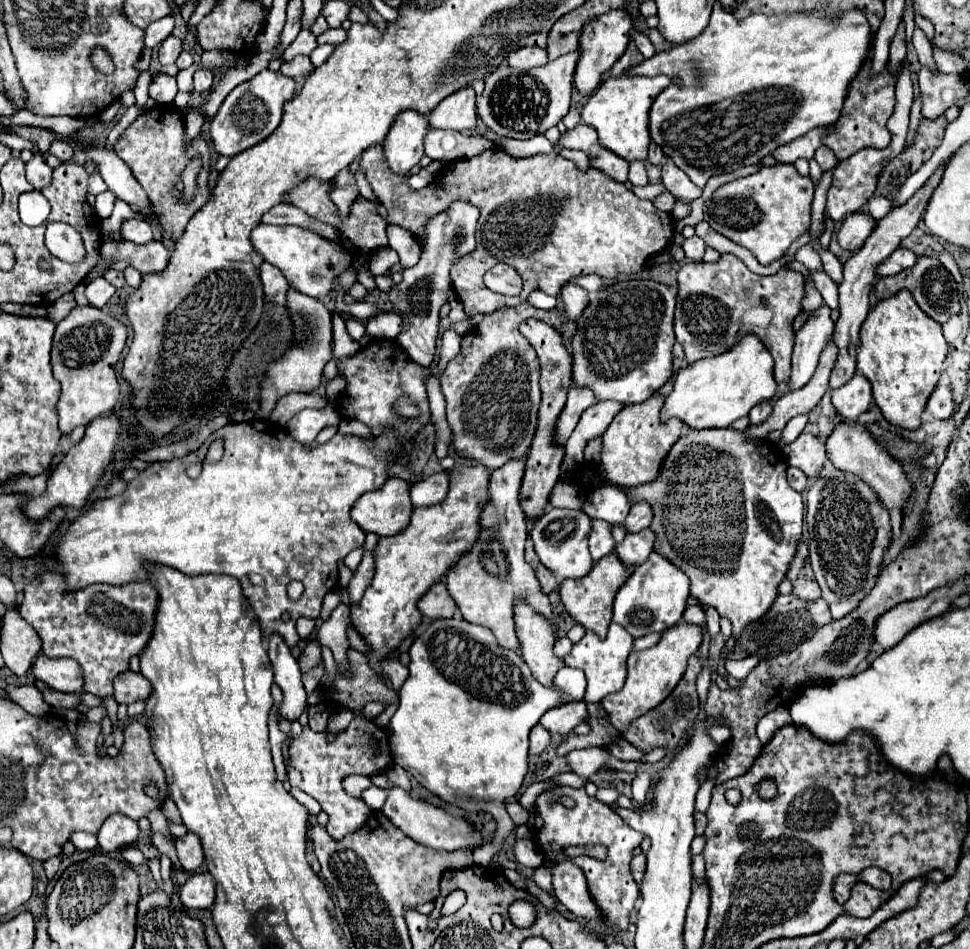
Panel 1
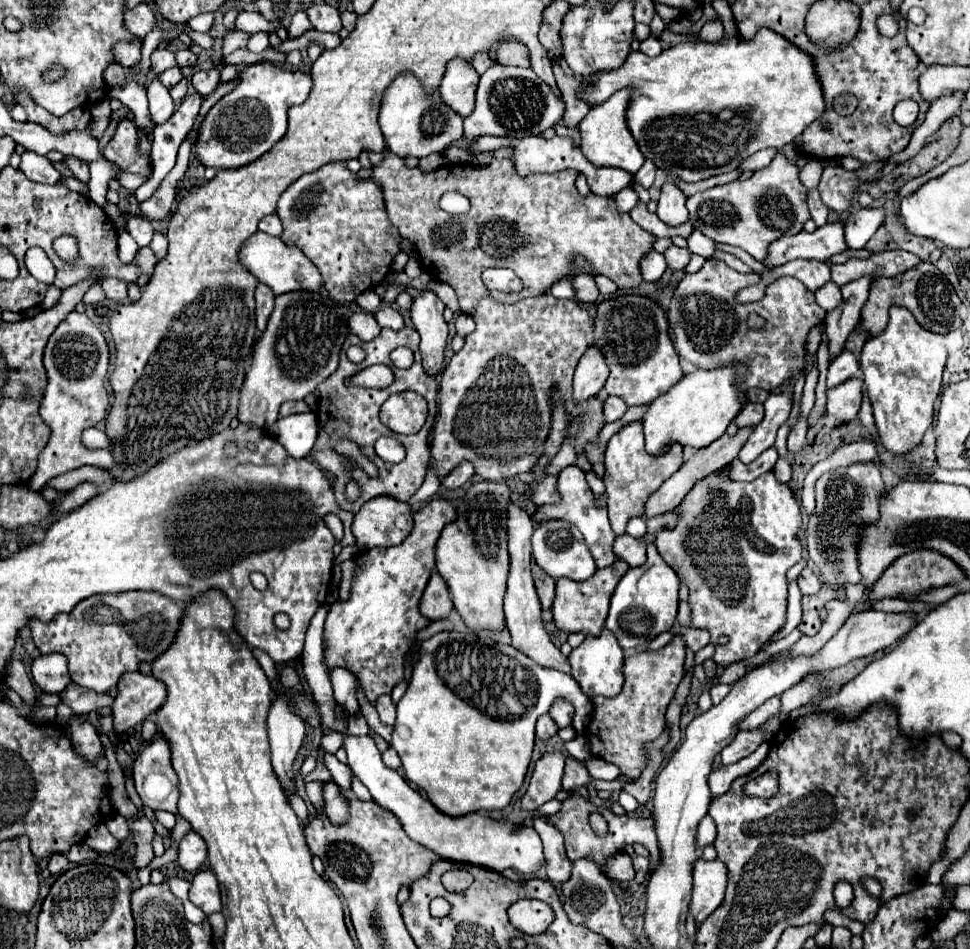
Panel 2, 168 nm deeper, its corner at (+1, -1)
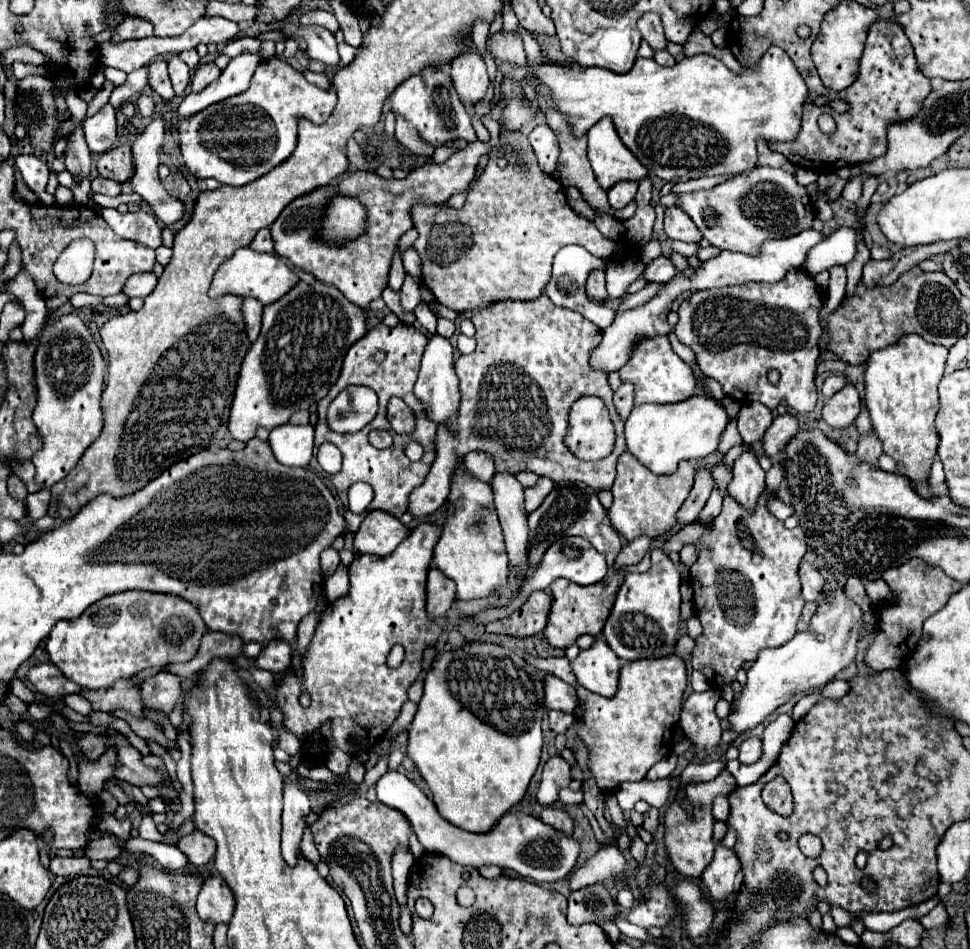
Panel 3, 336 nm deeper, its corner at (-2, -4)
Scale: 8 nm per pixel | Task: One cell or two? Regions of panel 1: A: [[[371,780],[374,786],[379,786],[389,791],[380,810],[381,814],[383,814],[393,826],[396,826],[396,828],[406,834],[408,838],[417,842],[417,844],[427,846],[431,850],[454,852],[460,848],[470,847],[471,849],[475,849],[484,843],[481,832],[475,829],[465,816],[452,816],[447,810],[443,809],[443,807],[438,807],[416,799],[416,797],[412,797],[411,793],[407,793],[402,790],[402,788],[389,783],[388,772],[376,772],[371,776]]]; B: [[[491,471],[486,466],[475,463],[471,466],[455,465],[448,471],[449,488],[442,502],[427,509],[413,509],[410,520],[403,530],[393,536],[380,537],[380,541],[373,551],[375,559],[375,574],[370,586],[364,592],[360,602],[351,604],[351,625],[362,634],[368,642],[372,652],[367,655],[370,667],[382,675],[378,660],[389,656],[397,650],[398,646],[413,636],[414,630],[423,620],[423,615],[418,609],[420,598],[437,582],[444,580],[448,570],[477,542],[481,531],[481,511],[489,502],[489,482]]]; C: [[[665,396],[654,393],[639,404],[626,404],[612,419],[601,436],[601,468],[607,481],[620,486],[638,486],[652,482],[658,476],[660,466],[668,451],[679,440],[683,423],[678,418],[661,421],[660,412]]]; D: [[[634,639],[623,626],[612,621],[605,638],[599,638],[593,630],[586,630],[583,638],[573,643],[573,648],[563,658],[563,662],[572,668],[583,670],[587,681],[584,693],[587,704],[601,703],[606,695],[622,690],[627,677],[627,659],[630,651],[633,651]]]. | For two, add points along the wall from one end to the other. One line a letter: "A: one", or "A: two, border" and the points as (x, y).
A: one
B: one
C: one
D: one

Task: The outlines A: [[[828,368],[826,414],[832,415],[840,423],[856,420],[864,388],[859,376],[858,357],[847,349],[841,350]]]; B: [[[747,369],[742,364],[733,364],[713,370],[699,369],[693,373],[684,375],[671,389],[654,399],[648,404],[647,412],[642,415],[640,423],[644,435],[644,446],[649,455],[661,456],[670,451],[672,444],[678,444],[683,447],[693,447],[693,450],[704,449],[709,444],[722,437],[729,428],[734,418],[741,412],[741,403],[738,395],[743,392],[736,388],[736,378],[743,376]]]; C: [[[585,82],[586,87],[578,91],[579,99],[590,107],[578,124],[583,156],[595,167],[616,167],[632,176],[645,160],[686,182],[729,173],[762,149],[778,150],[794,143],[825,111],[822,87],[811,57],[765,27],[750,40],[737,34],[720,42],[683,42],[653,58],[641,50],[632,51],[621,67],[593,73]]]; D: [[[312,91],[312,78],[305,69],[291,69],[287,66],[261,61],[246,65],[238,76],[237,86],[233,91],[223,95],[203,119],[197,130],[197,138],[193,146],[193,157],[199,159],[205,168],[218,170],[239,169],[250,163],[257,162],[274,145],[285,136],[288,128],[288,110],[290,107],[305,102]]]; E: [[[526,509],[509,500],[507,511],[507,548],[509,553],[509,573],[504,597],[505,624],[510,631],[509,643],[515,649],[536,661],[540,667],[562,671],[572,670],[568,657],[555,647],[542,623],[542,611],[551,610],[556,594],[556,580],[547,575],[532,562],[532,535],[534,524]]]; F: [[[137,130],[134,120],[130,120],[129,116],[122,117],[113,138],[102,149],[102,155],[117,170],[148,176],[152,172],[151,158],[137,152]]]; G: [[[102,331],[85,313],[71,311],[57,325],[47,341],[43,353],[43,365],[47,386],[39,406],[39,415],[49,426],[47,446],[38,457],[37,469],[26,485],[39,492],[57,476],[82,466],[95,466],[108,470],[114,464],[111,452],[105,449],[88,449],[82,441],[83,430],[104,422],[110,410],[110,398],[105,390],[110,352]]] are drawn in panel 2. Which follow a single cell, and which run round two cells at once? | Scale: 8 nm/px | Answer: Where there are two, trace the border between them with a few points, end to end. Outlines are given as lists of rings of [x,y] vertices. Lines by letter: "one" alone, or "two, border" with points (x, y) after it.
A: two, border (859, 376), (848, 378), (828, 388)
B: one
C: two, border (590, 108), (626, 87), (631, 94), (624, 119), (634, 143), (646, 159)
D: one
E: two, border (532, 562), (531, 576), (542, 610)
F: one
G: one

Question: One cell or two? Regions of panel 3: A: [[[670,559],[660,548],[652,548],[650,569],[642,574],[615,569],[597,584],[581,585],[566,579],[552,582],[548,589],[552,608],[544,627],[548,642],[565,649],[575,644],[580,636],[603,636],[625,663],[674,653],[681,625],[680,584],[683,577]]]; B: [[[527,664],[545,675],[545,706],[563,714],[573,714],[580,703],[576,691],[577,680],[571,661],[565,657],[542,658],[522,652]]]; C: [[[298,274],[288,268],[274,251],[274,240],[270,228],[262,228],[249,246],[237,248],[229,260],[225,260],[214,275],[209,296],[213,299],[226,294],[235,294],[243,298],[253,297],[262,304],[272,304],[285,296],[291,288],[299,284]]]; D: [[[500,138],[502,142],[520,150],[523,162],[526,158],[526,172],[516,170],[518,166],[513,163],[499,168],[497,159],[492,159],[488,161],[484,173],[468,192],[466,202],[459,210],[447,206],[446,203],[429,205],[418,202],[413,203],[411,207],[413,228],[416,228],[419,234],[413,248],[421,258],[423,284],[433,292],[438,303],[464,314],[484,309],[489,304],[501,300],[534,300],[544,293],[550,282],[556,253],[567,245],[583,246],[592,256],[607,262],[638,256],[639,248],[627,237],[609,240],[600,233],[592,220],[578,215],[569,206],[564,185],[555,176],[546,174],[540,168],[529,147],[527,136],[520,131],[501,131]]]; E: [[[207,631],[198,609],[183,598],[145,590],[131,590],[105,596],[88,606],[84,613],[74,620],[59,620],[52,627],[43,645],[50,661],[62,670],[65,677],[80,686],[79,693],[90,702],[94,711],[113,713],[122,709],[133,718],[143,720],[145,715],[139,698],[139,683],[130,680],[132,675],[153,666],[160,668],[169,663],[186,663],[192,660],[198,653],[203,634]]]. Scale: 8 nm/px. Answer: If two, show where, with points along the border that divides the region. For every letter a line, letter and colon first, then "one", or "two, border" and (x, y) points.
A: two, border (624, 573), (623, 582), (617, 590), (608, 617), (602, 628), (602, 635)
B: two, border (544, 674), (546, 672), (556, 675), (574, 687)
C: two, border (249, 247), (262, 251), (274, 252)
D: one
E: two, border (129, 679), (121, 678), (106, 688), (81, 689)

